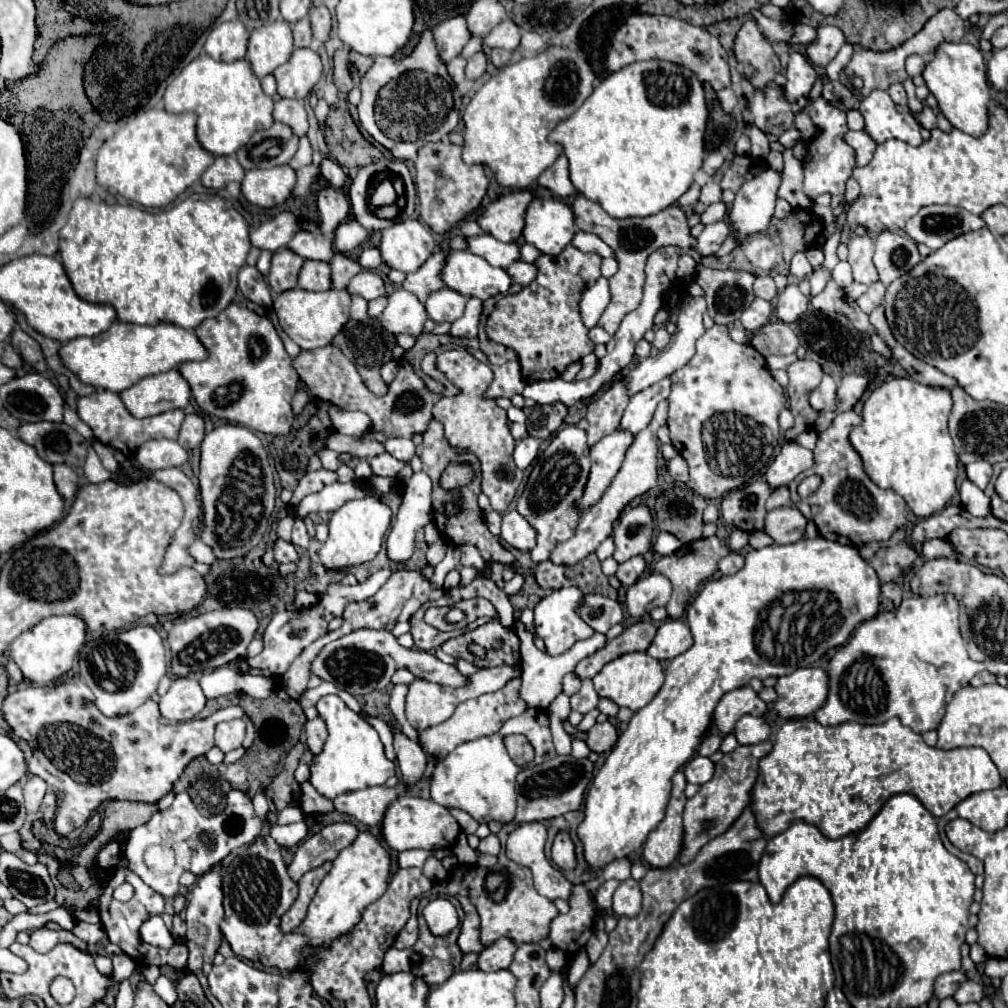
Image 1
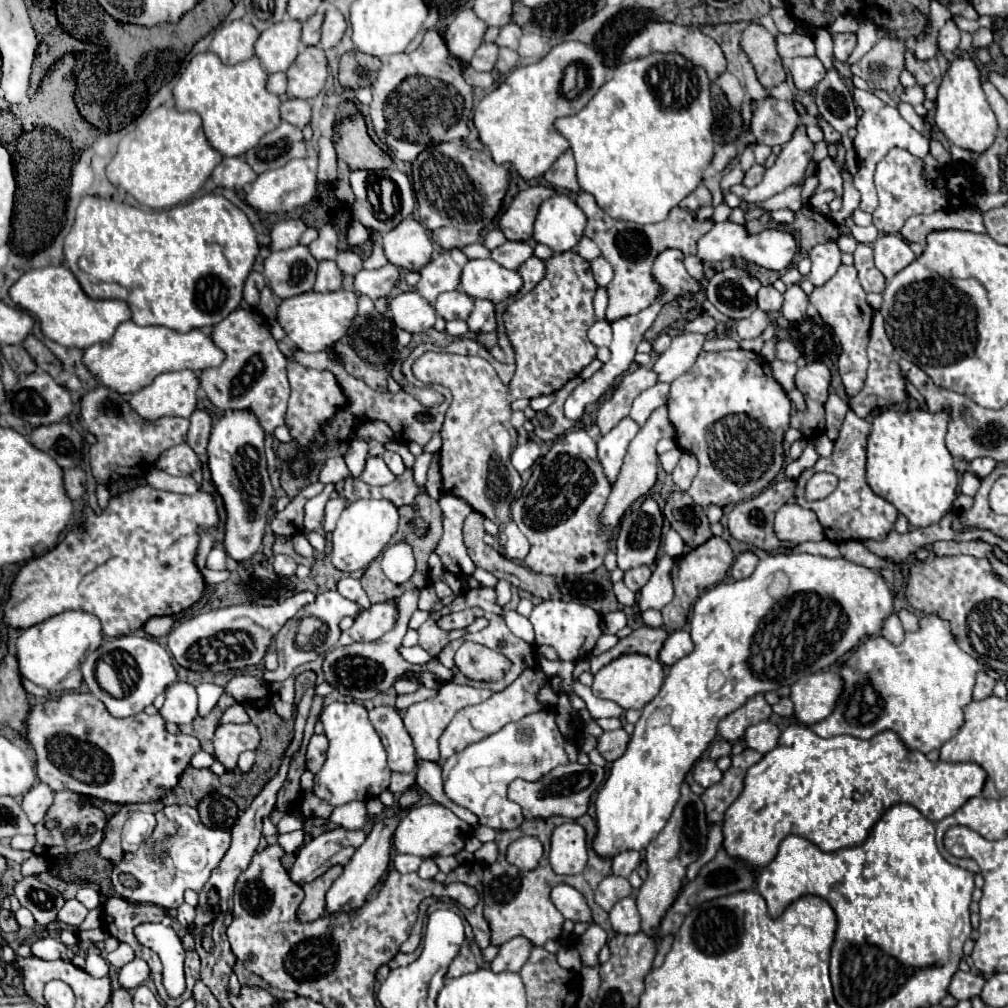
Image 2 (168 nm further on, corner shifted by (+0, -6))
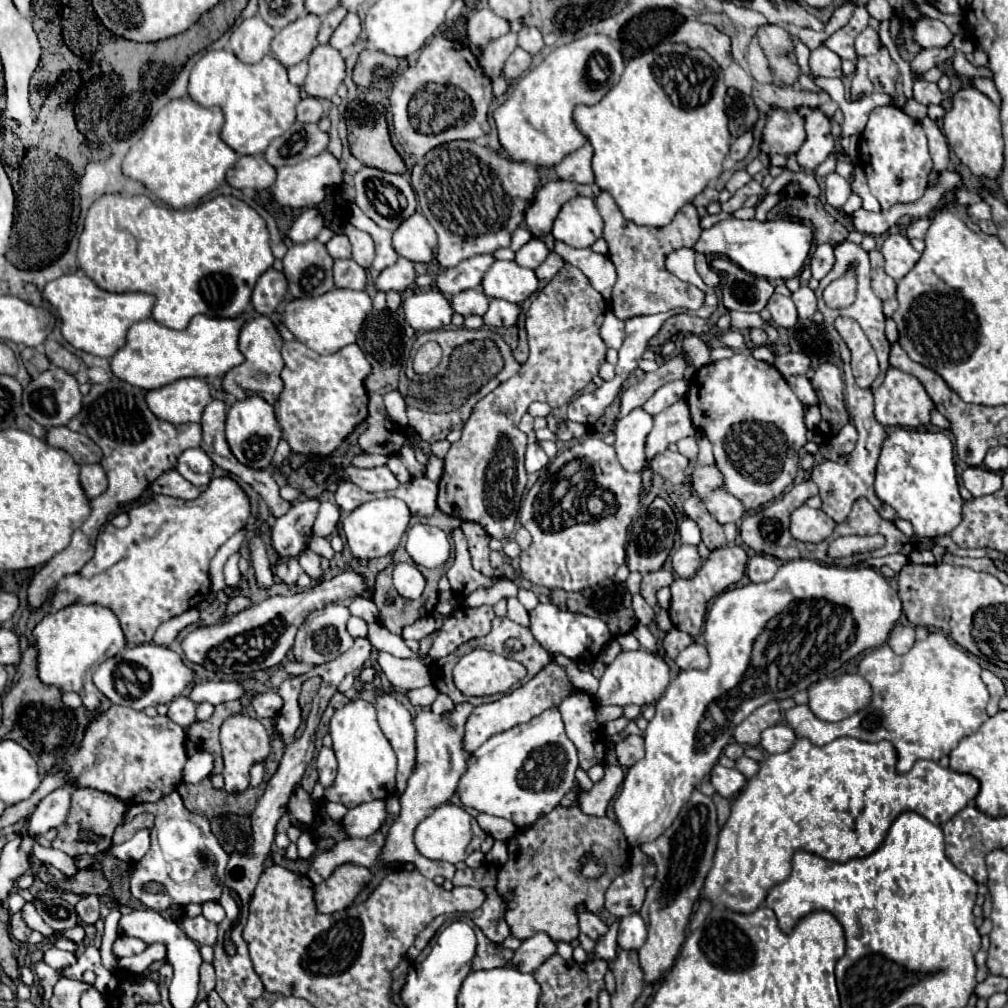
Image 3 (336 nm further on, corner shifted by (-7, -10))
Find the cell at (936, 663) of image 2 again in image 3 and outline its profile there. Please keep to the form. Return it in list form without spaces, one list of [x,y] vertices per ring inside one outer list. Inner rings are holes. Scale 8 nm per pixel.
[[[931,632],[927,640],[917,640],[905,654],[897,656],[887,644],[871,650],[859,662],[859,674],[871,684],[873,698],[869,706],[841,722],[823,722],[811,714],[808,705],[797,705],[785,712],[787,724],[797,736],[809,738],[817,746],[825,746],[841,736],[863,742],[893,742],[899,762],[897,772],[907,772],[915,760],[933,760],[947,756],[959,740],[977,732],[985,722],[985,706],[989,692],[979,678],[981,666],[943,632]]]

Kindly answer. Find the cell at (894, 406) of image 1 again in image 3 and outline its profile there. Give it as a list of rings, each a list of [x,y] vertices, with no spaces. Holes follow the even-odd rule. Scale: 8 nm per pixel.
[[[893,428],[885,442],[875,476],[877,498],[895,508],[899,518],[913,524],[917,538],[949,534],[962,520],[963,498],[959,496],[953,444],[945,432],[921,432]]]

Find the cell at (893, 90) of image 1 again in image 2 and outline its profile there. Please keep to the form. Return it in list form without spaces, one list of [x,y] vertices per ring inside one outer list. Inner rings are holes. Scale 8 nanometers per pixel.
[[[918,84],[906,88],[906,90],[902,92],[902,96],[900,96],[902,102],[908,102],[908,104],[912,104],[912,106],[914,106],[914,104],[922,104],[924,98],[926,98],[926,96],[924,96],[924,88],[918,86]]]

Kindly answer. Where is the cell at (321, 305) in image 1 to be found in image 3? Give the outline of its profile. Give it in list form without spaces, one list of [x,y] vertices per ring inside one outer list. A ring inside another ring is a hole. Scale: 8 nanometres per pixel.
[[[335,288],[329,294],[321,294],[317,298],[291,300],[285,308],[285,326],[299,342],[309,346],[317,354],[333,354],[357,340],[357,332],[361,330],[361,324],[371,310],[373,304],[367,292]]]

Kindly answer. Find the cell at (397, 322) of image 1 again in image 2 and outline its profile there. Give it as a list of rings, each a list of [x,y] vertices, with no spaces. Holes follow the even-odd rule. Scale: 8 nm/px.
[[[402,292],[388,302],[390,312],[398,328],[404,328],[412,334],[424,332],[434,326],[436,310],[418,294],[418,292]]]

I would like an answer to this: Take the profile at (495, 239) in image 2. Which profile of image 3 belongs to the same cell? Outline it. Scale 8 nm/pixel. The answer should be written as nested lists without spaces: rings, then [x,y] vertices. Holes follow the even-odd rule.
[[[519,226],[515,232],[513,232],[513,236],[511,236],[511,244],[509,244],[509,248],[513,250],[513,252],[517,252],[525,242],[529,242],[531,240],[531,234],[529,234],[529,230],[525,228],[525,226]]]

